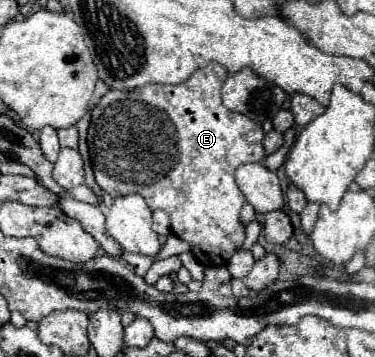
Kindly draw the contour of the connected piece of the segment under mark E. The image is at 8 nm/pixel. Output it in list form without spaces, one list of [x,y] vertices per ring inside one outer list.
[[[212,62],[196,70],[178,86],[146,84],[134,90],[108,90],[92,110],[88,128],[88,150],[96,184],[112,198],[140,194],[152,210],[168,212],[172,232],[190,244],[196,260],[204,266],[228,264],[230,256],[242,246],[244,226],[240,224],[238,214],[246,198],[234,182],[234,172],[240,164],[260,162],[264,158],[262,126],[222,104],[220,88],[226,76],[228,72]]]

